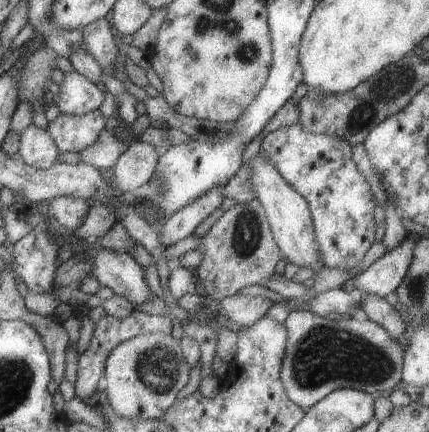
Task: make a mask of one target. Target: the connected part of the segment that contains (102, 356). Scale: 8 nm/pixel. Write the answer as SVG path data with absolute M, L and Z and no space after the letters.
M137 310L132 311L126 318L124 318L124 320L118 320L110 315L105 315L100 318L100 320L93 326L93 332L88 348L86 348L77 359L77 377L73 384L76 397L83 403L87 403L88 398L92 396L92 393L97 391L96 384L98 383L98 380L102 378L105 360L107 359L109 352L116 345L120 344L120 342L124 342L130 337L142 333L162 332L164 334L170 334L171 326L172 324L170 324L170 320L166 316L148 316L148 314L138 312Z

